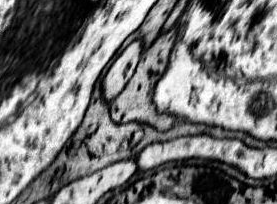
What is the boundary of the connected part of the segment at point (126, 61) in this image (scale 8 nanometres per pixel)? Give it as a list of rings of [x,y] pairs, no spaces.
[[[133,41],[117,59],[115,63],[109,67],[107,75],[101,81],[101,91],[103,91],[103,101],[111,103],[127,85],[127,81],[133,77],[135,67],[139,63],[139,57],[143,53],[143,45],[141,41]]]

